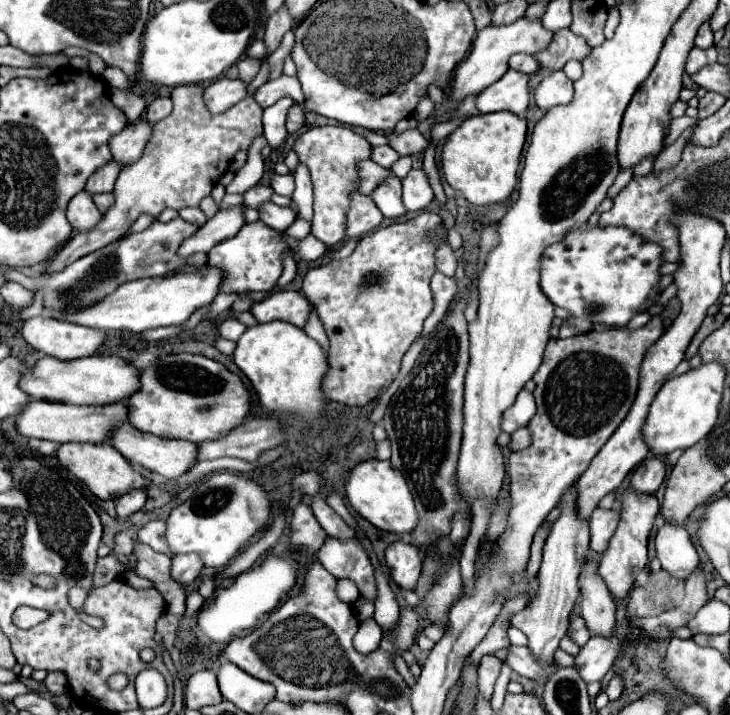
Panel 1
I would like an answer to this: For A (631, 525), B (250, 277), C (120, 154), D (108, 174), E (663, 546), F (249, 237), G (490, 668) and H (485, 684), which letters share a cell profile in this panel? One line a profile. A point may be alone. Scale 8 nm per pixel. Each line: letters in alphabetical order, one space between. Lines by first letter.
A
B F
C
D
E
G H

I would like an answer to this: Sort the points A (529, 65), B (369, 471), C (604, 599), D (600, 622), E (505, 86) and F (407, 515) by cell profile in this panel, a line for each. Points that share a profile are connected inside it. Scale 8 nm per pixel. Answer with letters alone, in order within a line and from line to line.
A
B F
C D
E

